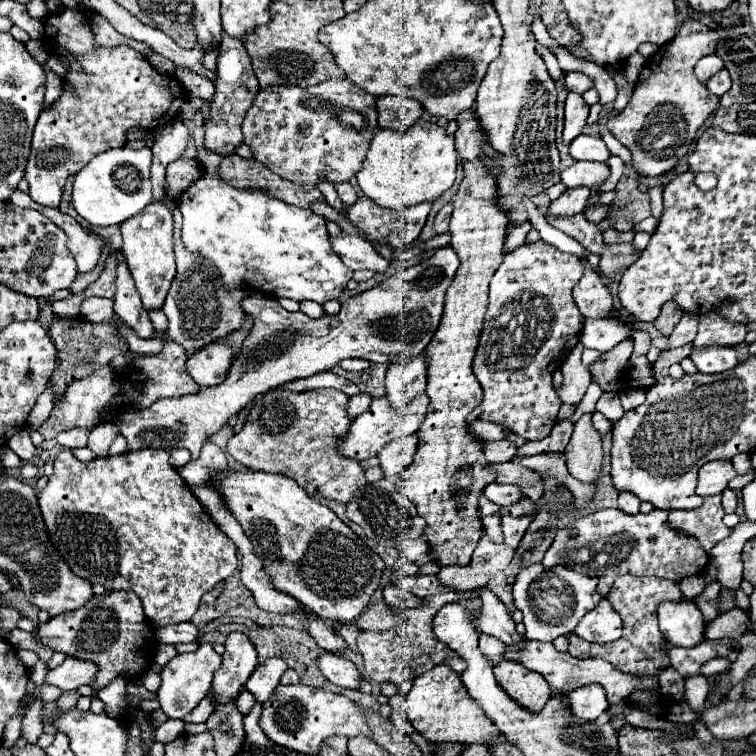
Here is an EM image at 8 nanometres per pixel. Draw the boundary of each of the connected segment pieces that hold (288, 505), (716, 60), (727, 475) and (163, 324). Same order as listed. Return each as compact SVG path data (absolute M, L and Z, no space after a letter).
M205 441L201 449L201 457L191 460L178 469L181 478L188 485L201 485L207 483L207 477L217 477L217 487L231 507L233 515L241 523L245 535L253 543L253 549L261 559L265 559L265 571L273 575L273 583L277 583L279 591L293 595L297 601L305 605L305 609L321 619L351 623L361 615L371 599L371 595L379 589L385 563L383 559L373 553L361 537L357 537L327 505L309 497L293 479L285 475L269 475L269 473L235 473L227 465L225 453L211 441Z
M709 55L709 57L699 59L699 63L695 65L695 75L697 75L697 79L701 79L701 83L705 83L713 73L721 71L723 67L725 65L723 65L719 55Z
M709 461L699 469L697 495L719 495L737 475L731 461Z
M151 311L149 313L149 319L151 319L153 327L155 327L155 333L165 333L167 331L169 321L167 321L167 317L165 317L163 311Z

